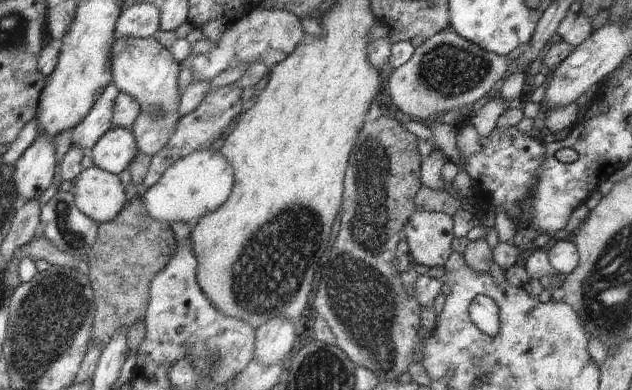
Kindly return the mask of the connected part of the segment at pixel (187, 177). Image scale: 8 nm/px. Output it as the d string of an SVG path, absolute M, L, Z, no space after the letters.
M219 146L196 151L164 171L160 180L143 195L147 213L157 221L165 223L199 221L220 208L230 196L233 187L233 170L228 161L219 154Z

